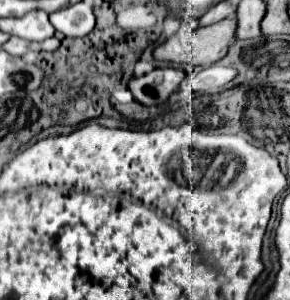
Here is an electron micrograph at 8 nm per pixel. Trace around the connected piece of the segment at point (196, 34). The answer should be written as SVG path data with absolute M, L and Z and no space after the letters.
M227 17L209 27L195 31L179 31L161 43L153 55L159 61L189 63L193 67L207 67L227 55L229 45L235 41L237 19Z

